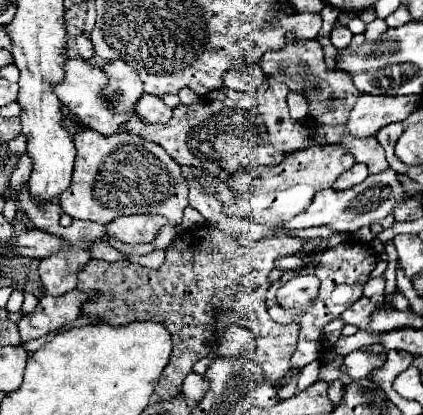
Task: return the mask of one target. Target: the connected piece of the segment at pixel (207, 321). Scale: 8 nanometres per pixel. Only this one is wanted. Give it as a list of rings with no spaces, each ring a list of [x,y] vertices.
[[[202,226],[178,236],[166,248],[162,268],[156,270],[128,260],[90,260],[78,274],[78,290],[94,296],[84,304],[82,312],[112,326],[142,320],[154,320],[168,326],[174,340],[174,356],[170,358],[164,376],[170,378],[174,374],[174,380],[158,382],[158,398],[174,398],[174,394],[180,394],[182,382],[186,374],[192,372],[192,366],[204,356],[218,356],[218,342],[222,342],[228,324],[242,324],[252,332],[256,340],[254,360],[264,368],[266,382],[272,384],[290,370],[290,358],[296,350],[300,328],[294,322],[282,326],[268,316],[264,306],[266,290],[258,288],[258,280],[268,280],[274,260],[280,254],[294,254],[304,246],[304,240],[288,238],[286,230],[274,232],[274,236],[260,240],[252,248],[242,248],[238,242],[230,240],[228,234],[222,234],[212,226]]]

